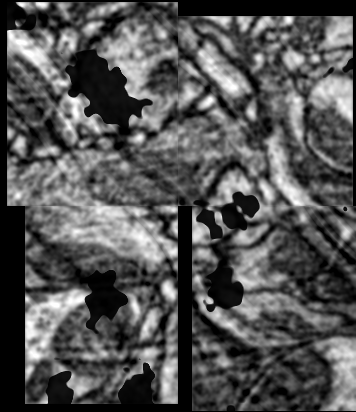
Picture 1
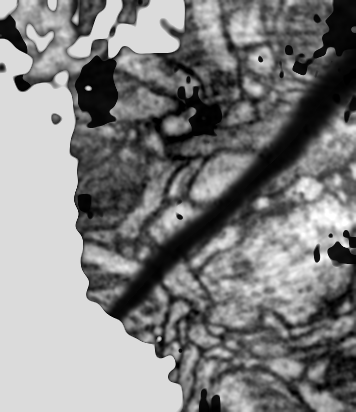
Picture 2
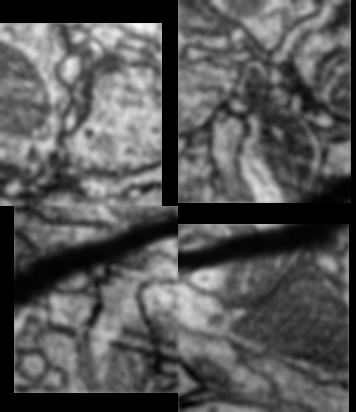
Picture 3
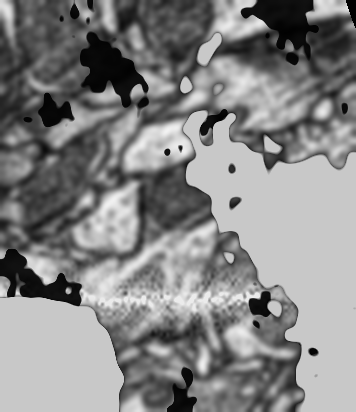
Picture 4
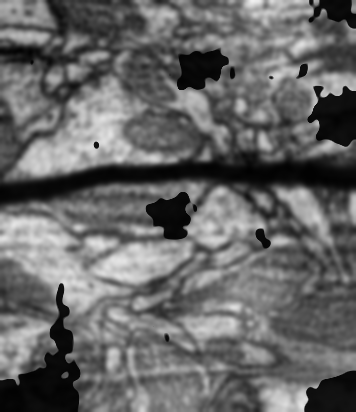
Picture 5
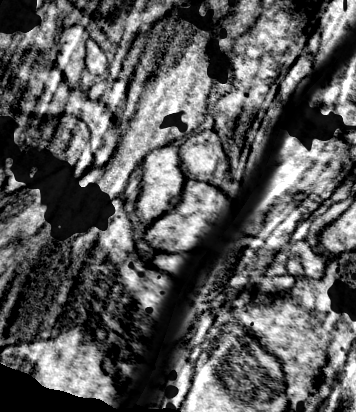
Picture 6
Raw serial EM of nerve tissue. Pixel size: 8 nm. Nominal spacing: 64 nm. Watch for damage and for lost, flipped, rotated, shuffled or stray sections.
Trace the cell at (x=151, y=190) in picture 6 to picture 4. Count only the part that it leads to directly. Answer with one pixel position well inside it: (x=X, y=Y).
(x=161, y=144)

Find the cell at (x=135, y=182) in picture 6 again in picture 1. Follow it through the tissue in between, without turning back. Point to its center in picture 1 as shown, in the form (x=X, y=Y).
(x=245, y=237)

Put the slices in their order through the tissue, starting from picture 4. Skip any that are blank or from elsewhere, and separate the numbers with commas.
4, 5, 1, 2, 3, 6

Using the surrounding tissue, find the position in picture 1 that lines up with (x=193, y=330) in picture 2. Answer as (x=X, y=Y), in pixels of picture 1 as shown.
(x=232, y=36)

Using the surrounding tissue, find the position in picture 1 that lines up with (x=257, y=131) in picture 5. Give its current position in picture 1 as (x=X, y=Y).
(x=267, y=63)

